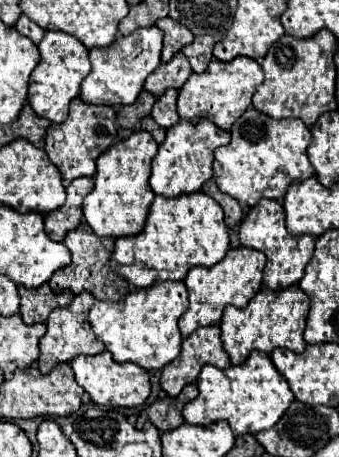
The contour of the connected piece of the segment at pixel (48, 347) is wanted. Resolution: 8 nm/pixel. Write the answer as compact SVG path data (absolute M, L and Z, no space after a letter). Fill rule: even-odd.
M81 292L81 294L77 294L77 296L73 298L73 302L71 302L67 308L55 308L55 310L51 312L51 316L49 316L49 320L47 320L47 332L45 332L45 336L41 338L41 342L39 342L41 356L39 356L39 360L37 360L37 368L39 368L43 374L49 374L49 372L51 372L57 364L61 364L61 362L71 362L71 360L73 360L75 356L79 356L79 354L87 354L87 356L91 354L91 356L95 356L95 354L105 352L103 342L99 342L99 340L95 338L91 326L89 326L89 324L81 326L81 324L77 322L79 314L85 312L85 310L89 310L89 308L93 306L93 302L95 302L95 298L93 298L89 292Z

